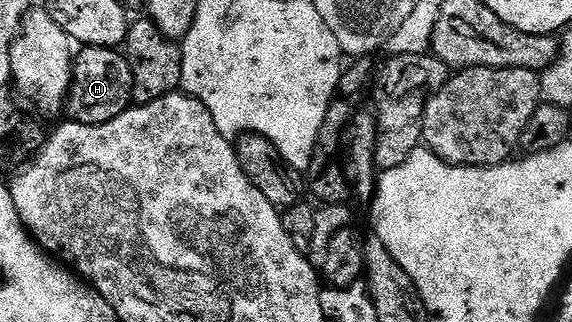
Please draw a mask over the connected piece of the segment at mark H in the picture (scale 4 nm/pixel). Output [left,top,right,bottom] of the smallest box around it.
[65,47,133,124]

